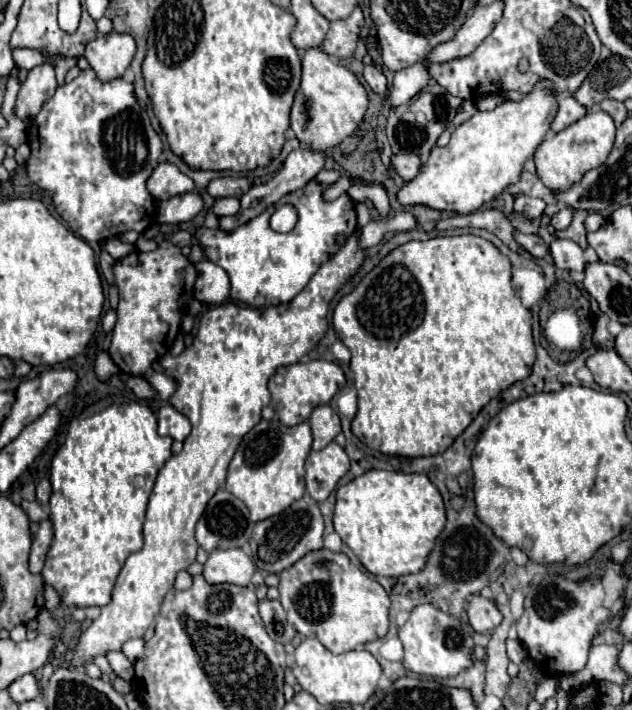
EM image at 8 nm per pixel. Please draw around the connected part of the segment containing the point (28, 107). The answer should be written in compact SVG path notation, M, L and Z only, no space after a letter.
M42 63L30 69L16 99L16 115L22 121L32 121L32 117L36 117L36 113L40 111L42 103L48 97L52 97L56 87L58 83L54 75L54 67L50 63Z

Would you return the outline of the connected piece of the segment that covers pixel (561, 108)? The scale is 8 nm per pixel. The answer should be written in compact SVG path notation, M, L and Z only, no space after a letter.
M570 95L568 97L560 97L558 99L558 113L556 113L550 129L552 129L552 133L558 133L564 127L568 127L574 121L578 121L580 117L584 117L584 115L586 115L586 109L574 97L570 97Z

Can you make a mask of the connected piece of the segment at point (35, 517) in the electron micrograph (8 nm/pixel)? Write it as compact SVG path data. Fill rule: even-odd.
M22 501L22 509L26 511L26 515L28 515L28 519L32 521L32 523L40 523L40 521L44 521L44 519L48 519L48 513L36 503L36 501Z

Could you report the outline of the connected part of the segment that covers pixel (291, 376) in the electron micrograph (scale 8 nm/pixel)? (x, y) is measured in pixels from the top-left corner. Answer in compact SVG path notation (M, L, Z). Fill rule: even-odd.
M324 359L303 360L288 367L280 367L268 383L270 395L272 395L272 409L278 415L278 419L284 425L298 425L300 421L306 421L316 405L328 403L340 387L346 385L344 371L338 363L324 361Z

